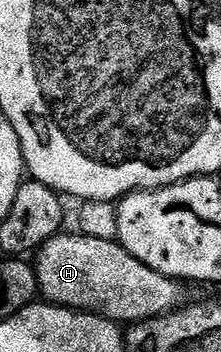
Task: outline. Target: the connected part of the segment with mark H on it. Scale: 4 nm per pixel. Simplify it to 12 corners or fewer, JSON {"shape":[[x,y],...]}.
{"shape":[[63,232],[36,252],[41,297],[133,324],[183,287],[117,240]]}

